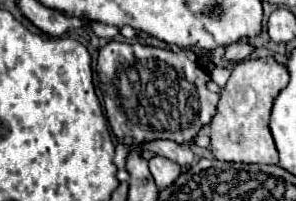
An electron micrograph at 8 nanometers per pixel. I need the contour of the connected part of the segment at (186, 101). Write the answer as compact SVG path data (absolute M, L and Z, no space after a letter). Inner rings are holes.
M111 40L99 50L97 74L109 126L113 134L127 144L155 138L187 144L203 126L211 124L217 112L219 94L209 92L207 82L211 76L199 64L193 50L173 52L139 42Z

